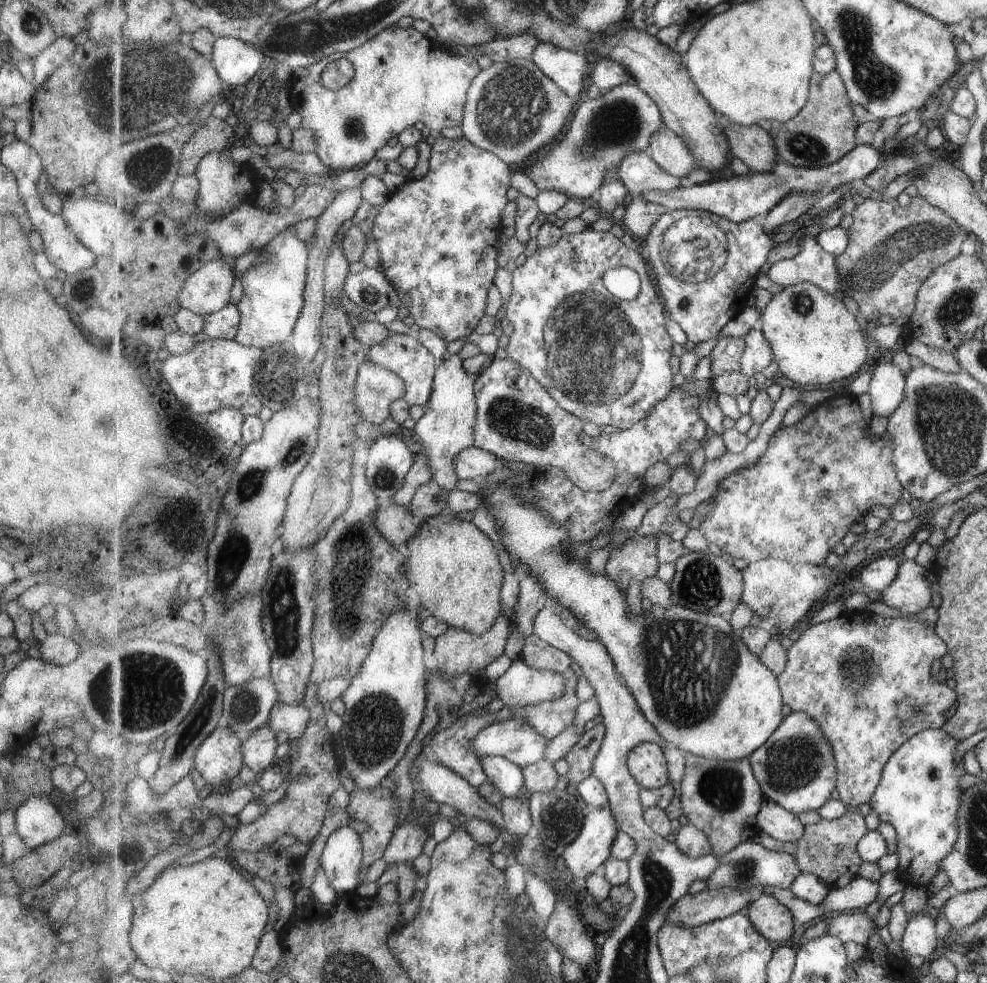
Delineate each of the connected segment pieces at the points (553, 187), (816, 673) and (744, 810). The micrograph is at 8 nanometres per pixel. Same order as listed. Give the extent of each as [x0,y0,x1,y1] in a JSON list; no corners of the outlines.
[[524,82,665,203],[780,606,958,808],[680,753,765,856]]

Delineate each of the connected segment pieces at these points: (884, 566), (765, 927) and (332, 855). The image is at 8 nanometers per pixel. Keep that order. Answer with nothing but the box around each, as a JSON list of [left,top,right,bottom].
[[860,558,901,593],[747,893,795,942],[320,824,363,895]]

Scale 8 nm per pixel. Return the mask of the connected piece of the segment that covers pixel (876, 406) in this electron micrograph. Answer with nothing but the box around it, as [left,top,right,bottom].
[868,358,906,420]

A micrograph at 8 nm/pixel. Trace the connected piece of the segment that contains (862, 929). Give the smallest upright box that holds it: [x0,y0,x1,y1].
[826,911,877,945]

